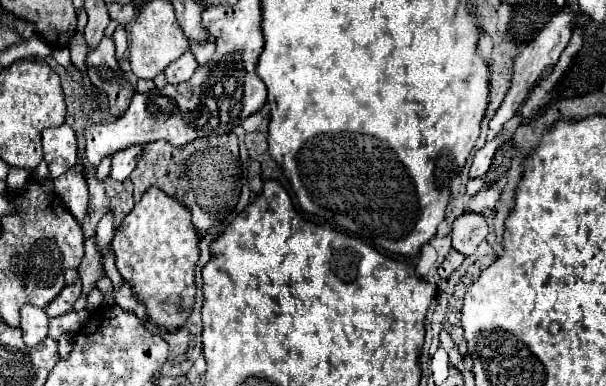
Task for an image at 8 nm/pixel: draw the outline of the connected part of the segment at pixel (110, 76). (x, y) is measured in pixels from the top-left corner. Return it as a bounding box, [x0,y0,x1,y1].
[86,38,136,118]

